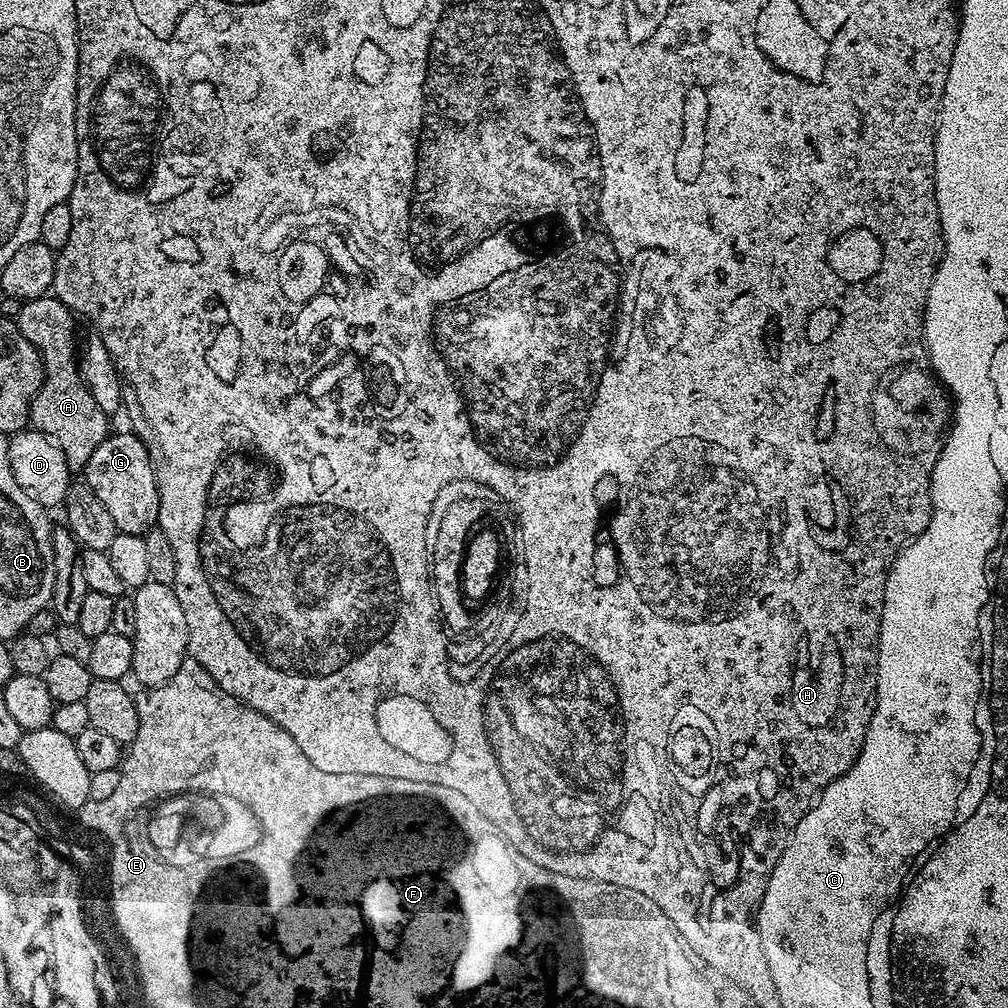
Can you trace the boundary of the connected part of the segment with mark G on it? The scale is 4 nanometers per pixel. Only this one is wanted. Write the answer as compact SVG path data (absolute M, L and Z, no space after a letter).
M113 431L90 454L82 473L83 479L98 494L102 506L110 510L114 517L117 533L125 532L135 536L144 536L153 531L160 523L160 482L158 471L152 465L152 456L148 448L132 432Z

